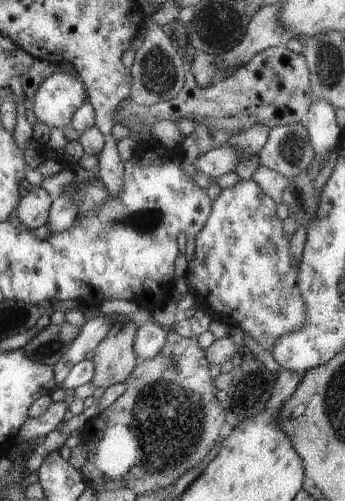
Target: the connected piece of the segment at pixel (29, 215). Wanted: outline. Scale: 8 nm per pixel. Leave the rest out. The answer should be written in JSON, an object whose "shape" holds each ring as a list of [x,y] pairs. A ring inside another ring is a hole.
{"shape":[[[34,186],[20,199],[16,214],[25,228],[34,230],[48,223],[51,204],[50,194],[43,187]]]}

